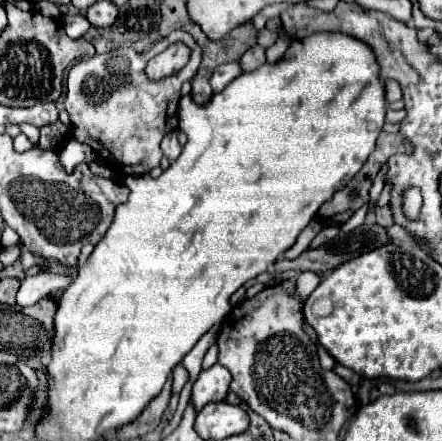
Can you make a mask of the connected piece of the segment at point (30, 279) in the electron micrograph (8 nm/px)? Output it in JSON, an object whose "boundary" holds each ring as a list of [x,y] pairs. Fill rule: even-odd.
{"boundary":[[[37,274],[37,276],[27,276],[21,282],[21,288],[17,292],[17,306],[33,306],[41,298],[45,298],[49,292],[57,288],[67,288],[71,278],[67,274]]]}

